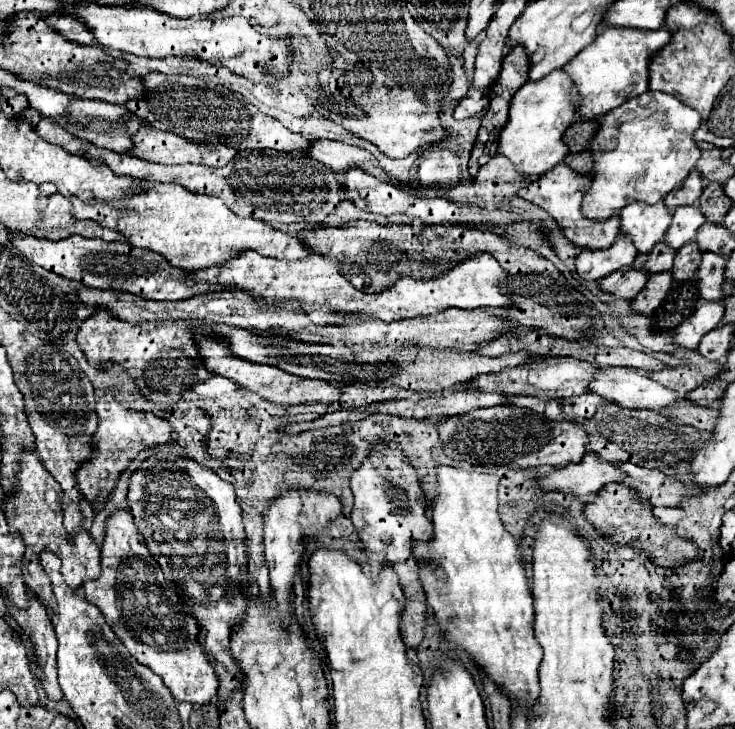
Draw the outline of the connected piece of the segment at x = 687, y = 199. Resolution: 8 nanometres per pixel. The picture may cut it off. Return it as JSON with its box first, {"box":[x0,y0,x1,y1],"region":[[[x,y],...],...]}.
{"box":[664,170,704,210],"region":[[[692,170],[690,176],[682,182],[682,186],[678,186],[676,190],[672,190],[672,192],[666,194],[664,202],[668,204],[670,210],[676,210],[678,206],[684,206],[684,204],[696,204],[696,200],[702,194],[702,188],[704,188],[704,178],[700,178]]]}

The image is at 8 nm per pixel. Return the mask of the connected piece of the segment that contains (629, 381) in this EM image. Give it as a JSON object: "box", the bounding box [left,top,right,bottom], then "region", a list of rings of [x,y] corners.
{"box":[590,368,676,410],"region":[[[602,368],[596,374],[590,392],[630,410],[660,410],[676,404],[676,390],[670,390],[648,374],[632,368]]]}

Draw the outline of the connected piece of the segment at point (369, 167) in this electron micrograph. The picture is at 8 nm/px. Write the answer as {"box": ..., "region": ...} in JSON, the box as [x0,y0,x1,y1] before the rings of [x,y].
{"box":[308,140,388,178],"region":[[[316,140],[312,142],[308,154],[330,166],[336,174],[344,174],[344,170],[350,170],[352,166],[360,166],[360,170],[366,170],[372,176],[386,178],[388,174],[380,168],[378,160],[374,154],[370,154],[364,148],[358,146],[348,146],[344,142],[332,142],[332,140]]]}

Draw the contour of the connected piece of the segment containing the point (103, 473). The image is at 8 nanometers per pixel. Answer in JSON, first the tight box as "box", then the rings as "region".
{"box":[76,386,172,512],"region":[[[114,386],[106,388],[104,394],[98,398],[96,416],[98,416],[98,430],[92,434],[94,450],[92,450],[92,456],[80,464],[80,470],[76,472],[76,480],[78,480],[78,488],[84,494],[84,498],[98,512],[102,510],[102,502],[110,496],[112,488],[116,486],[120,472],[130,466],[130,460],[142,448],[170,442],[172,428],[164,418],[158,418],[152,412],[138,412],[138,410],[126,408],[126,402],[116,400]]]}

